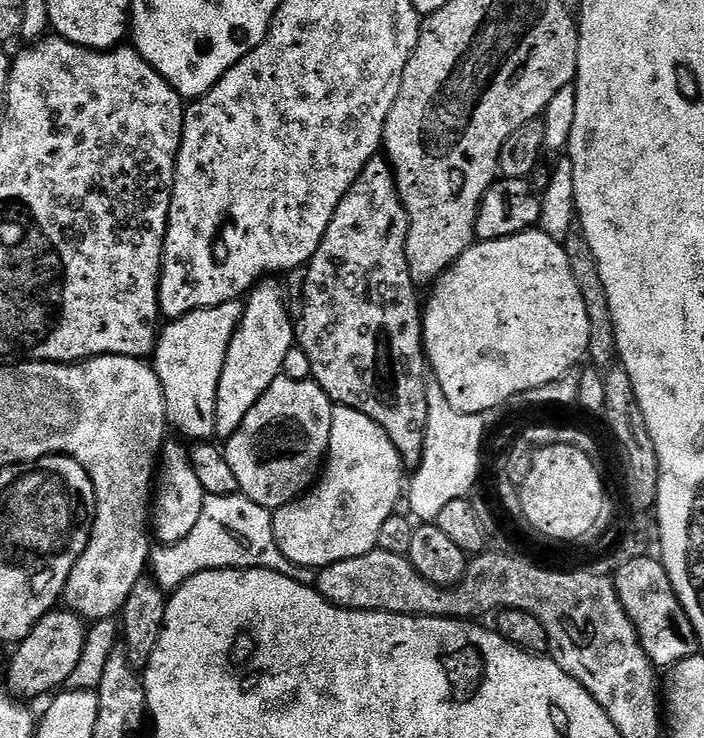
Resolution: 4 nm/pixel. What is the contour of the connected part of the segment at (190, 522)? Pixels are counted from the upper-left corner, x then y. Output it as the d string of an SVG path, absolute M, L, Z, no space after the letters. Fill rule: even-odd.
M169 439L158 461L158 475L154 481L150 509L150 532L155 539L157 536L160 544L182 542L182 538L186 538L190 530L194 530L198 517L202 515L206 497L202 490L202 482L198 482L198 474L194 474L188 453L187 447L183 448L178 441Z

